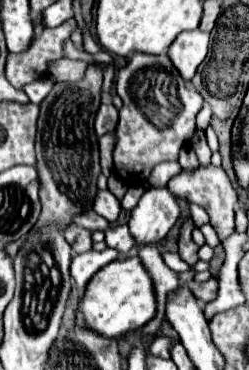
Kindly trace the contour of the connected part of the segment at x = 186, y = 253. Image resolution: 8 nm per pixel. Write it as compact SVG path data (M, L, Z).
M192 219L184 221L182 225L182 231L180 231L180 241L178 241L178 247L180 247L180 257L188 263L188 265L196 265L198 263L198 250L200 247L192 241L190 233L192 233L194 225L192 225Z

